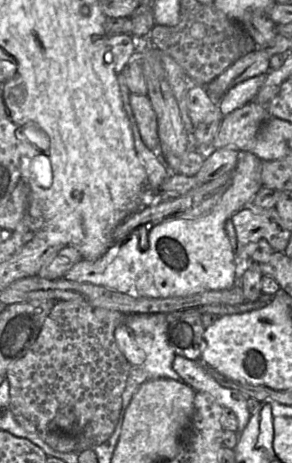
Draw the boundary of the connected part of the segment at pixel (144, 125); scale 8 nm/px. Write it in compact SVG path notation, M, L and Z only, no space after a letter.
M132 93L130 104L142 139L149 148L158 151L160 147L158 121L151 100L147 95Z

